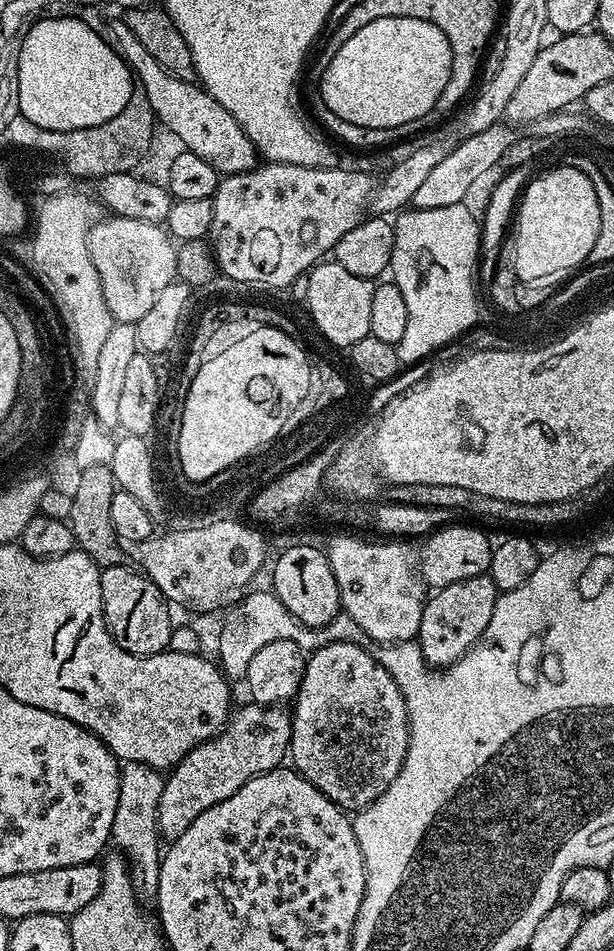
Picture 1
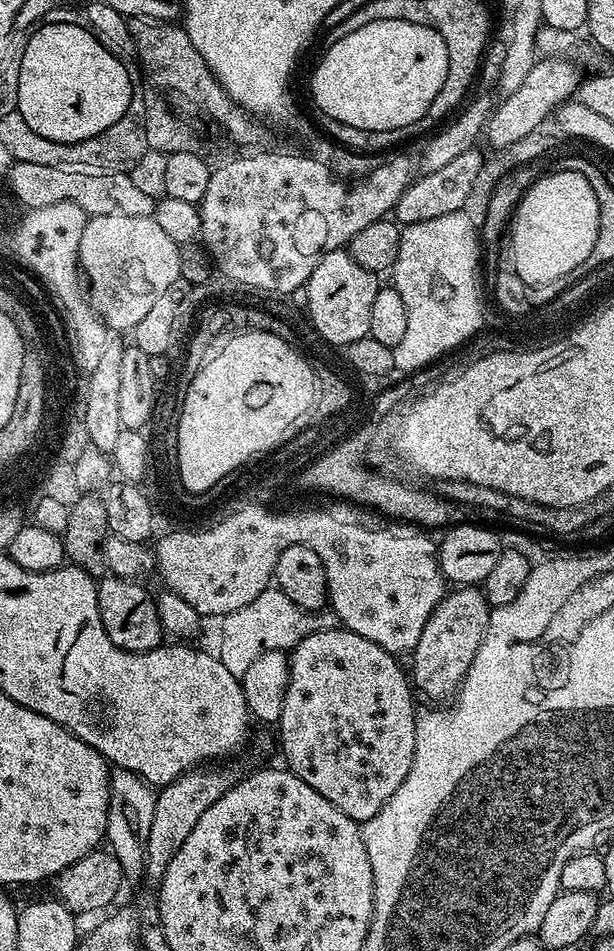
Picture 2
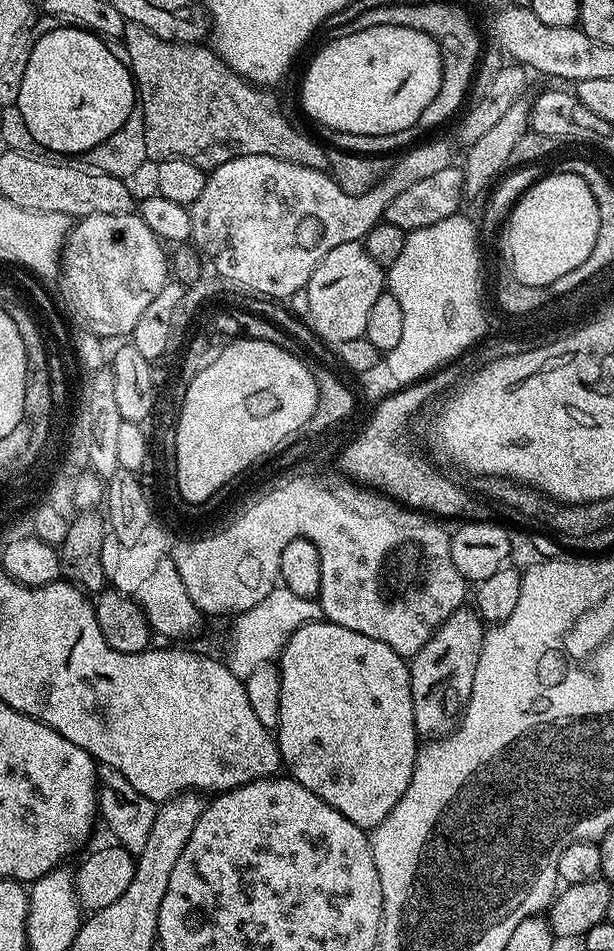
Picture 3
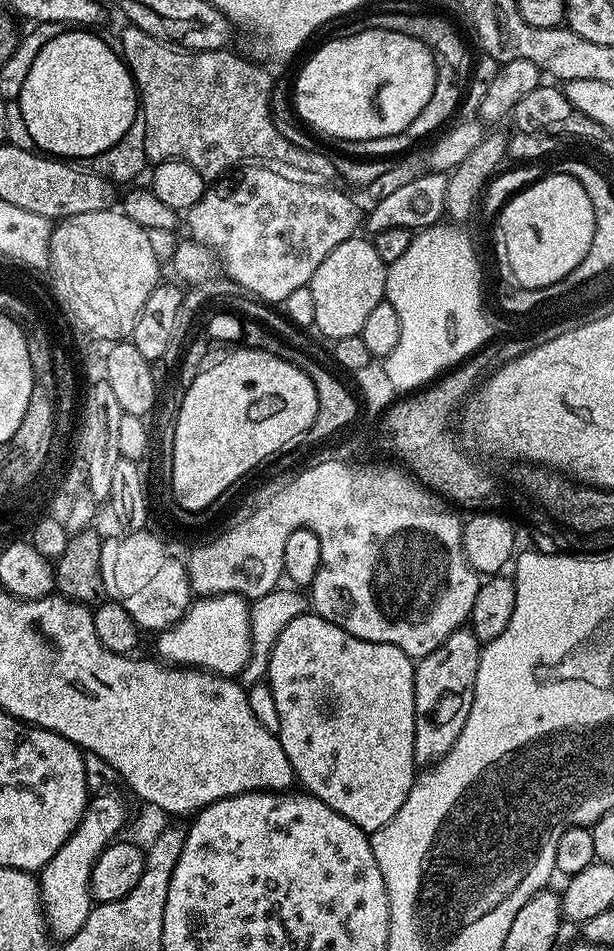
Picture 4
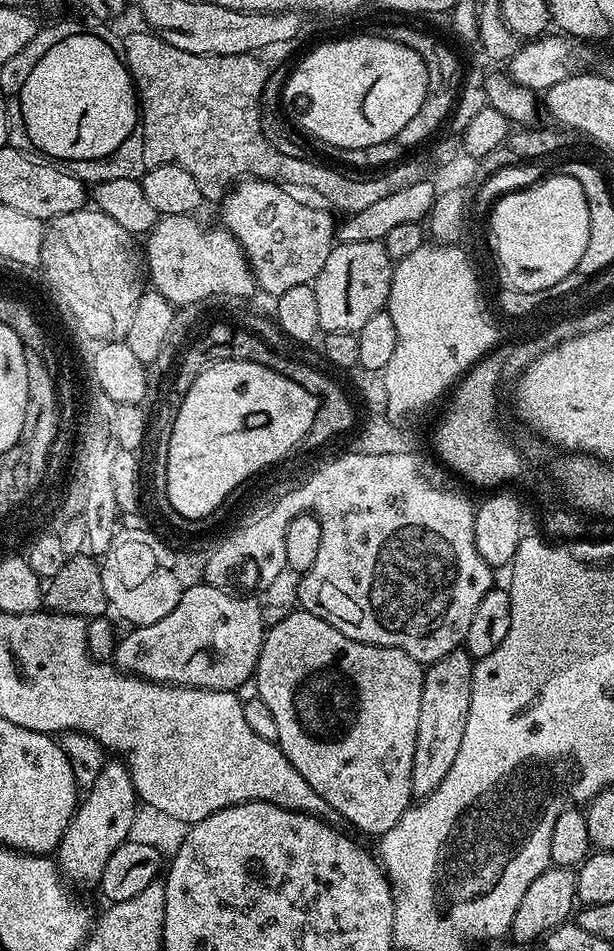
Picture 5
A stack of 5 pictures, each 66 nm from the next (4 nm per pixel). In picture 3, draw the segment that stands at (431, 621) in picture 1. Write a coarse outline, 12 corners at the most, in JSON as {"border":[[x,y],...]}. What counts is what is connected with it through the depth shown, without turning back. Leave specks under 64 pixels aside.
{"border":[[459,608],[411,657],[417,737],[456,731],[486,625]]}

